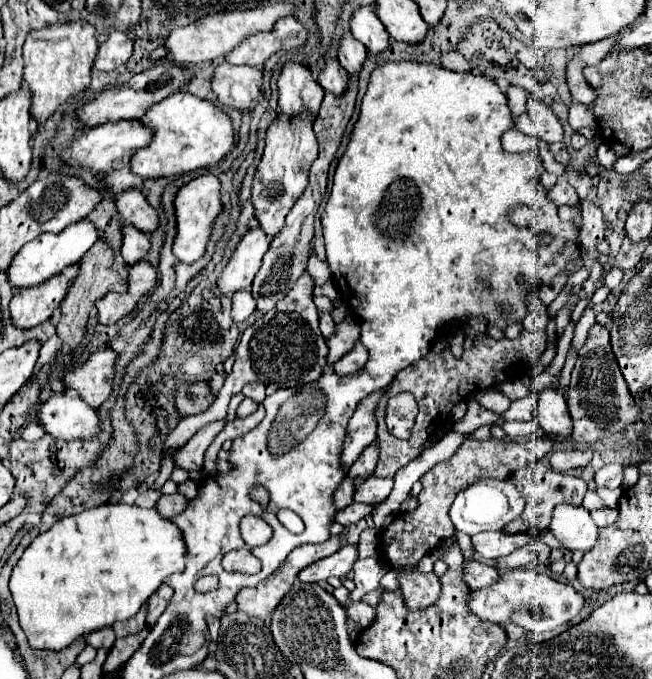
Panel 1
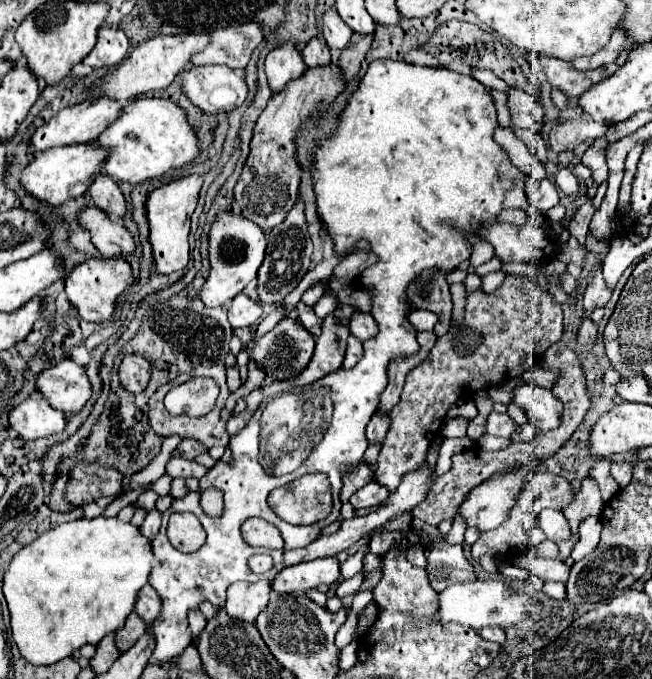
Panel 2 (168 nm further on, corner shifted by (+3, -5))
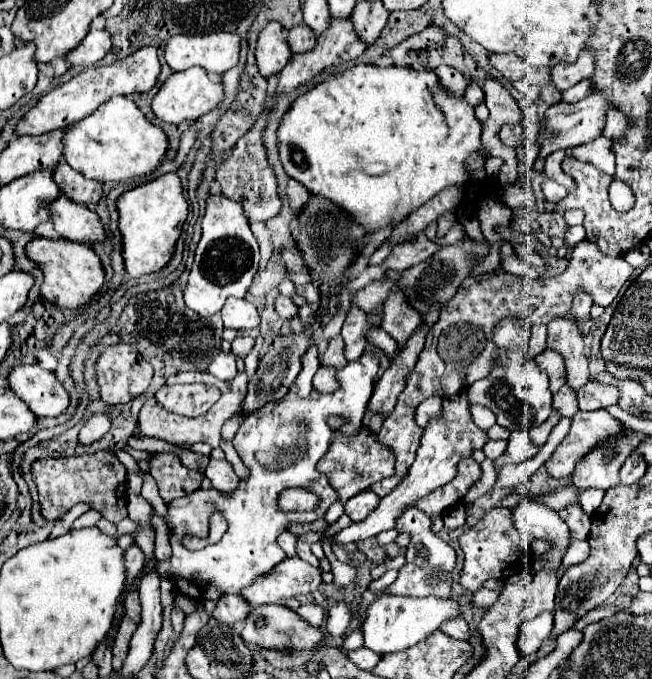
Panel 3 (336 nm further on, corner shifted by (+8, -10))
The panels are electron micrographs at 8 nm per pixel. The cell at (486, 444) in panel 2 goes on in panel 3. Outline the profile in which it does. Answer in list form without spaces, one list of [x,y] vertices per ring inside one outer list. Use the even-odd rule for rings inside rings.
[[[485,460],[481,464],[481,472],[483,472],[480,480],[478,480],[468,491],[464,497],[464,502],[472,503],[477,498],[484,496],[493,489],[496,480],[495,466],[493,460]]]

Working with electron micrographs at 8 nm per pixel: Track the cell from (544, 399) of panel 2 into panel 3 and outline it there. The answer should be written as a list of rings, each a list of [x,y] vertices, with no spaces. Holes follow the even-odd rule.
[[[503,318],[493,330],[493,342],[497,346],[495,368],[487,378],[477,380],[467,388],[467,398],[471,404],[487,406],[495,416],[497,424],[507,430],[529,430],[543,424],[551,414],[551,390],[547,374],[535,364],[535,360],[525,358],[527,342],[531,336],[531,322],[527,318]]]

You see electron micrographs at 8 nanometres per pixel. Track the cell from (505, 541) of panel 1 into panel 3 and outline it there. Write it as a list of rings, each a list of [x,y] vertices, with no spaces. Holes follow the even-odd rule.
[[[457,504],[455,508],[447,510],[447,512],[443,514],[443,522],[445,522],[447,528],[455,528],[455,526],[459,528],[459,526],[463,526],[463,524],[465,524],[465,510],[463,510],[463,506]]]

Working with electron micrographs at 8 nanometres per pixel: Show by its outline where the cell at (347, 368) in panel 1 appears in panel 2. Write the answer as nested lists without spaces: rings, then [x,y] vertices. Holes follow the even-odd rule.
[[[356,337],[348,339],[348,349],[346,349],[346,359],[342,363],[344,369],[352,369],[352,365],[356,365],[362,359],[362,343]]]

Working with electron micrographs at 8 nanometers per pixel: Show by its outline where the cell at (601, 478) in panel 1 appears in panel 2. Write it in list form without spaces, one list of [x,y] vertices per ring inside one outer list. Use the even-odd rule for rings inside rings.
[[[618,461],[618,463],[612,463],[610,467],[610,473],[612,477],[616,479],[616,483],[620,487],[626,487],[630,483],[630,473],[632,473],[632,463],[624,463],[624,461]]]

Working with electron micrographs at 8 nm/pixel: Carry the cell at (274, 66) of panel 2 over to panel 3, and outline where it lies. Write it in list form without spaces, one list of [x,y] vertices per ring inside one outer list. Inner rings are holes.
[[[269,22],[259,38],[257,38],[257,50],[255,50],[255,58],[257,58],[257,66],[261,76],[271,76],[271,74],[279,74],[285,64],[289,62],[291,50],[289,44],[285,40],[285,32],[283,26],[279,22]]]

